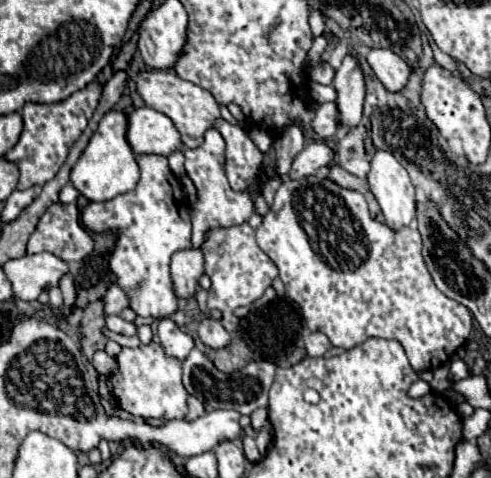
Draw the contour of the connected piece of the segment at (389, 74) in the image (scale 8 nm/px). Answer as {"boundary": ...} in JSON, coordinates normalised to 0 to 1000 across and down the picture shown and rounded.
{"boundary":[[[756,103],[747,132],[792,190],[817,190],[817,182],[825,182],[825,174],[833,169],[833,136],[792,103]]]}

